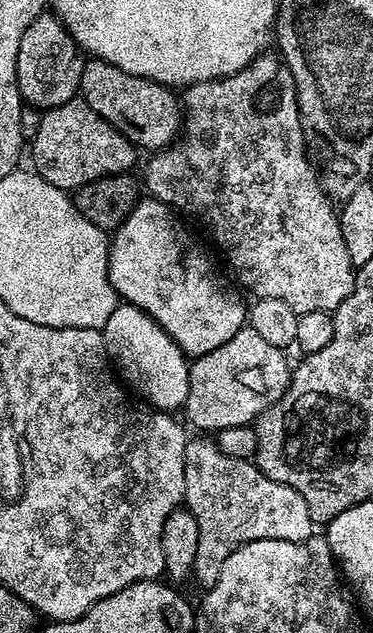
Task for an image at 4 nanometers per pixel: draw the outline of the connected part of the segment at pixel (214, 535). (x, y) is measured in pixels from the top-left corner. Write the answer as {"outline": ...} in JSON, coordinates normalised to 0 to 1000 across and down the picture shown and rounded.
{"outline":[[[566,690],[515,692],[496,709],[493,796],[531,826],[528,880],[517,908],[547,929],[587,915],[592,893],[617,874],[668,855],[761,852],[820,858],[836,850],[839,821],[828,798],[796,773],[716,757],[681,730],[590,712]]]}

